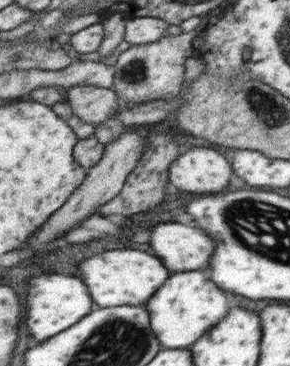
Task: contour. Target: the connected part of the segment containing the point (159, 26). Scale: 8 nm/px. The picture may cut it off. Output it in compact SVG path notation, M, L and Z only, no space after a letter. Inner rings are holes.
M161 16L138 17L126 23L124 39L131 45L143 45L159 41L167 35L170 23Z

